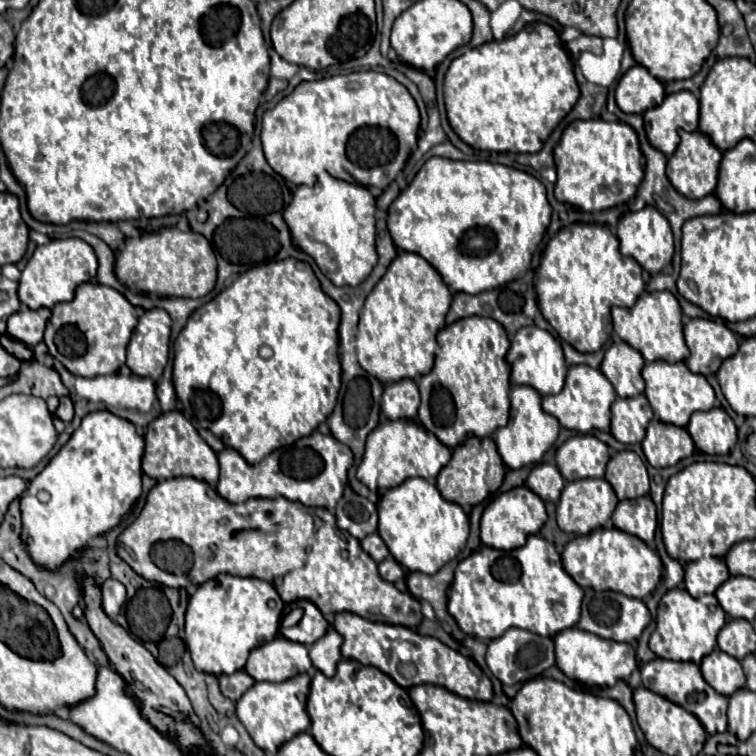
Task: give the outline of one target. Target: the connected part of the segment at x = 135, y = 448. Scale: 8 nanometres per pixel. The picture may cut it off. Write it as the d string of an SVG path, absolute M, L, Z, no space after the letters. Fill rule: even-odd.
M110 411L88 413L82 419L80 427L72 433L70 441L56 453L56 457L46 465L46 469L34 481L30 481L28 495L20 499L20 511L24 523L22 539L26 543L30 557L38 565L44 565L46 569L56 569L64 561L68 561L74 553L84 551L90 537L98 537L104 531L116 527L142 493L140 487L142 453L144 453L144 439L136 433L136 427L130 421L116 417ZM40 491L48 493L48 501L44 503L38 501L36 495Z

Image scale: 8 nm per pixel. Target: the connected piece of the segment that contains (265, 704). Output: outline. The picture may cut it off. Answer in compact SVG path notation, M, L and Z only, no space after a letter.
M306 673L296 675L282 683L254 683L236 703L236 715L252 735L252 741L268 751L276 753L282 743L292 739L294 735L310 729L310 719L306 713L306 699L310 689L310 677Z

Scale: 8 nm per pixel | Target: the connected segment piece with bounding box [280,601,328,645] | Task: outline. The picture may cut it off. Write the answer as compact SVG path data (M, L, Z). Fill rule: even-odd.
M300 601L300 605L304 607L304 617L298 625L294 627L282 627L282 635L290 641L296 643L304 643L304 645L312 645L314 641L318 641L326 629L328 629L328 621L322 617L320 609L310 603L310 601Z

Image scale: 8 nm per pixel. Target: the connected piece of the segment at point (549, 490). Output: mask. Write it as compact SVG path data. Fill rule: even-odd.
M542 463L542 465L536 465L528 479L526 479L526 487L536 491L536 495L540 495L540 499L544 501L552 501L552 503L558 503L560 499L560 493L564 489L564 479L560 475L560 471L554 467L554 465L548 465L548 463Z

